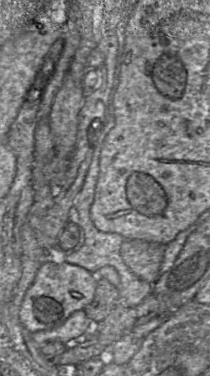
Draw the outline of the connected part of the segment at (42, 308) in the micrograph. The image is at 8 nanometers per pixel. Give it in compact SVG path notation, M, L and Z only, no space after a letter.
M44 261L23 298L19 312L21 323L31 333L60 326L72 313L84 310L92 302L97 278L96 274L67 262Z

